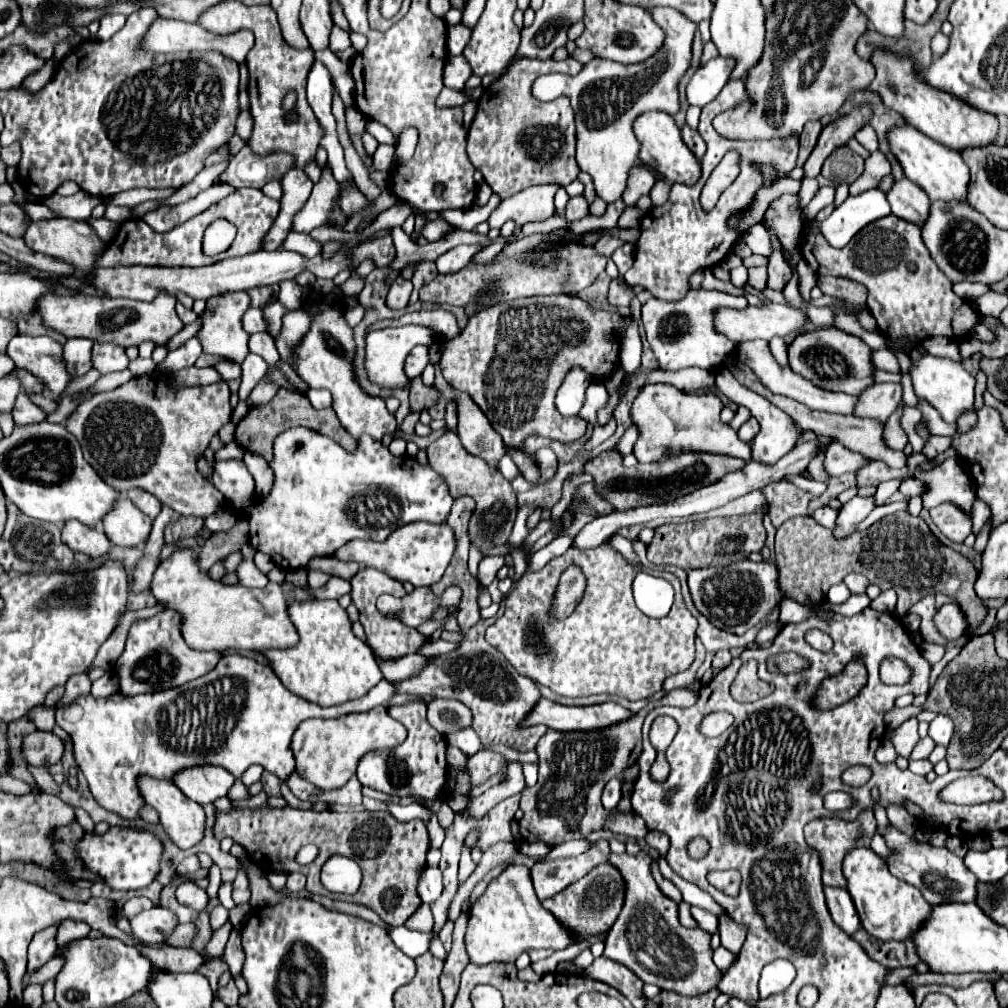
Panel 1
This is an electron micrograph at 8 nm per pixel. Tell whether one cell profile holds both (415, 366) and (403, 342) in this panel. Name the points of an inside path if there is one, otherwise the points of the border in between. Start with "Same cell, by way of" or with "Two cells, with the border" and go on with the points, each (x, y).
Two cells, with the border (410, 379), (405, 372), (405, 362), (407, 356), (409, 356), (411, 350), (413, 350), (413, 348), (417, 347), (418, 345), (425, 345), (427, 348)

